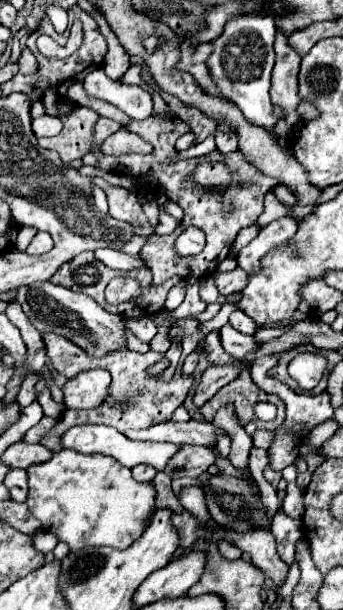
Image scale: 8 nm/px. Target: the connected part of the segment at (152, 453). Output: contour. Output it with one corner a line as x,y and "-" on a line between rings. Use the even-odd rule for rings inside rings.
74,426
70,428
64,438
62,438
62,448
72,448
76,452
82,452
82,454
92,454
92,452
98,452
98,454
104,454
104,456
112,456
116,458
122,466
128,466
128,468
134,468
138,464
148,464
152,468
156,468
158,472
166,468
166,464
170,462
170,458
180,450
180,446
176,444
160,444
160,442
136,442
136,440
128,440
124,434
116,432
114,428
110,426

